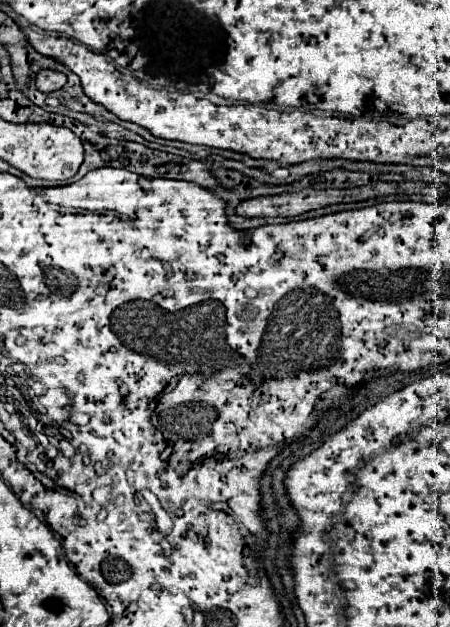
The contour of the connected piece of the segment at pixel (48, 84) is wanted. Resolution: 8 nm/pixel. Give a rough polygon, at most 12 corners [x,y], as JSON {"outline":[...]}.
{"outline":[[41,70],[37,88],[55,92],[65,86],[67,78],[61,72]]}

